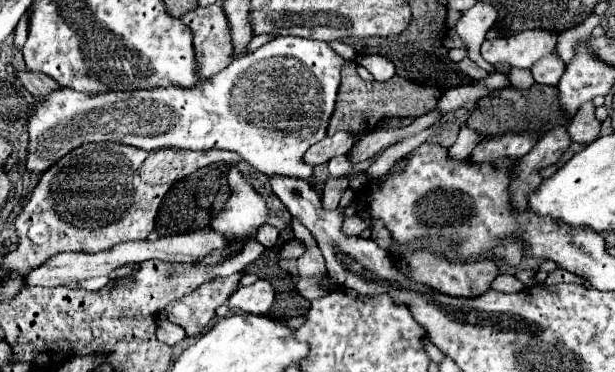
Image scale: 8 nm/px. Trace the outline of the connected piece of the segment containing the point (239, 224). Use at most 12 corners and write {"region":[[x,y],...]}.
{"region":[[233,167],[231,195],[209,227],[231,245],[199,261],[215,267],[243,251],[269,219],[265,197]]}

